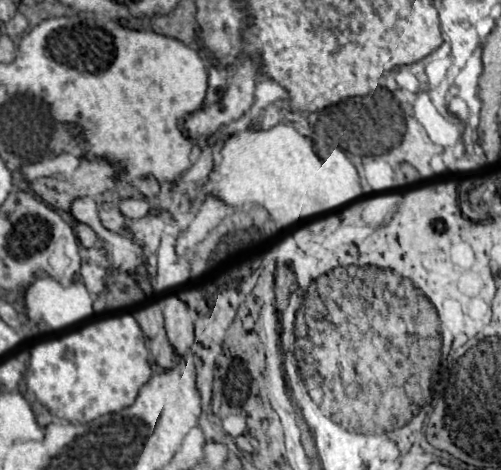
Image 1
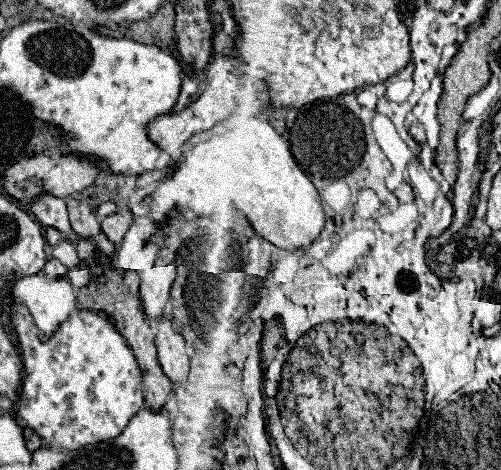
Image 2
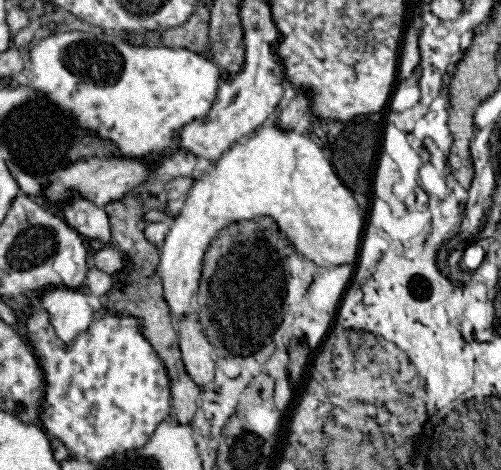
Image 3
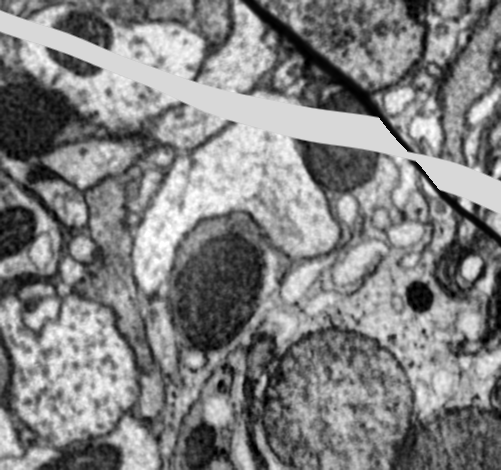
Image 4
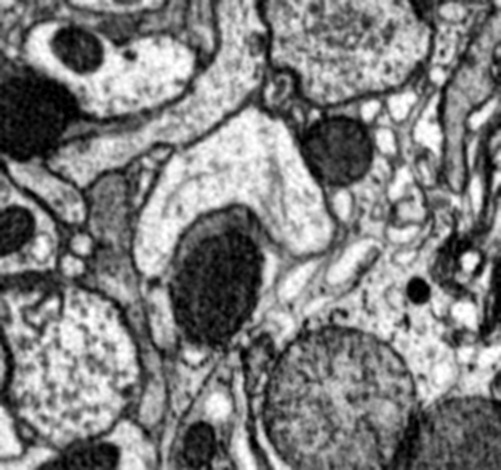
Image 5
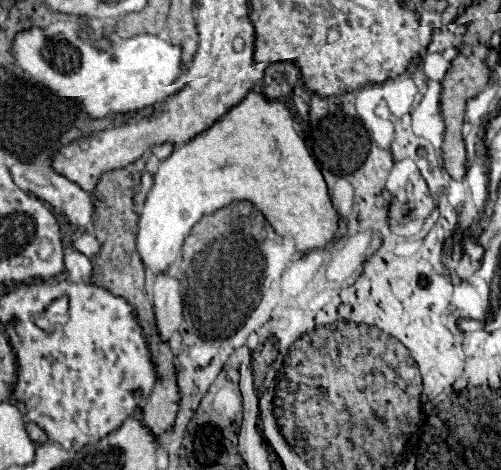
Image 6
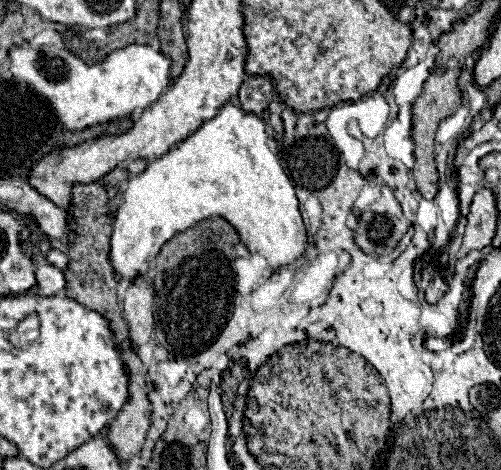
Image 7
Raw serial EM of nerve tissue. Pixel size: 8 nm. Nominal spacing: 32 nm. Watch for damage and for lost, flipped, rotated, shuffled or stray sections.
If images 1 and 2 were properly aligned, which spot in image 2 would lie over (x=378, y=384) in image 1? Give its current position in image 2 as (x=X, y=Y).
(x=358, y=430)

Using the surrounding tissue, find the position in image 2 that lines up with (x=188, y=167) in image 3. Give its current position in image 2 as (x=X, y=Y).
(x=150, y=162)

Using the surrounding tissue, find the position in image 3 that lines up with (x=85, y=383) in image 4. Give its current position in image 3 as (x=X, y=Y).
(x=119, y=396)

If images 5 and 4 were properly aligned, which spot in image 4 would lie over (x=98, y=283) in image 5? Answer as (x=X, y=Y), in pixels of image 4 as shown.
(x=98, y=289)

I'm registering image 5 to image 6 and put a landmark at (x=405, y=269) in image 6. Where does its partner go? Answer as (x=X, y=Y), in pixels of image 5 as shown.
(x=400, y=278)

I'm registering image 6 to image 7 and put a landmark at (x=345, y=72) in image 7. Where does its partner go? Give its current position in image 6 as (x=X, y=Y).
(x=372, y=53)

